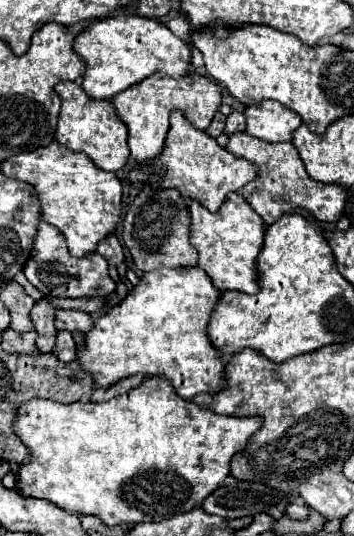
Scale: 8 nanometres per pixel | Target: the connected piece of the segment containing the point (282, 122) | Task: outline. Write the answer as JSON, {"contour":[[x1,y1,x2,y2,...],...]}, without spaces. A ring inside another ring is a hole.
{"contour":[[262,101,246,111,246,133,268,143,292,141,292,133,302,125,302,117,286,109,280,101]]}

